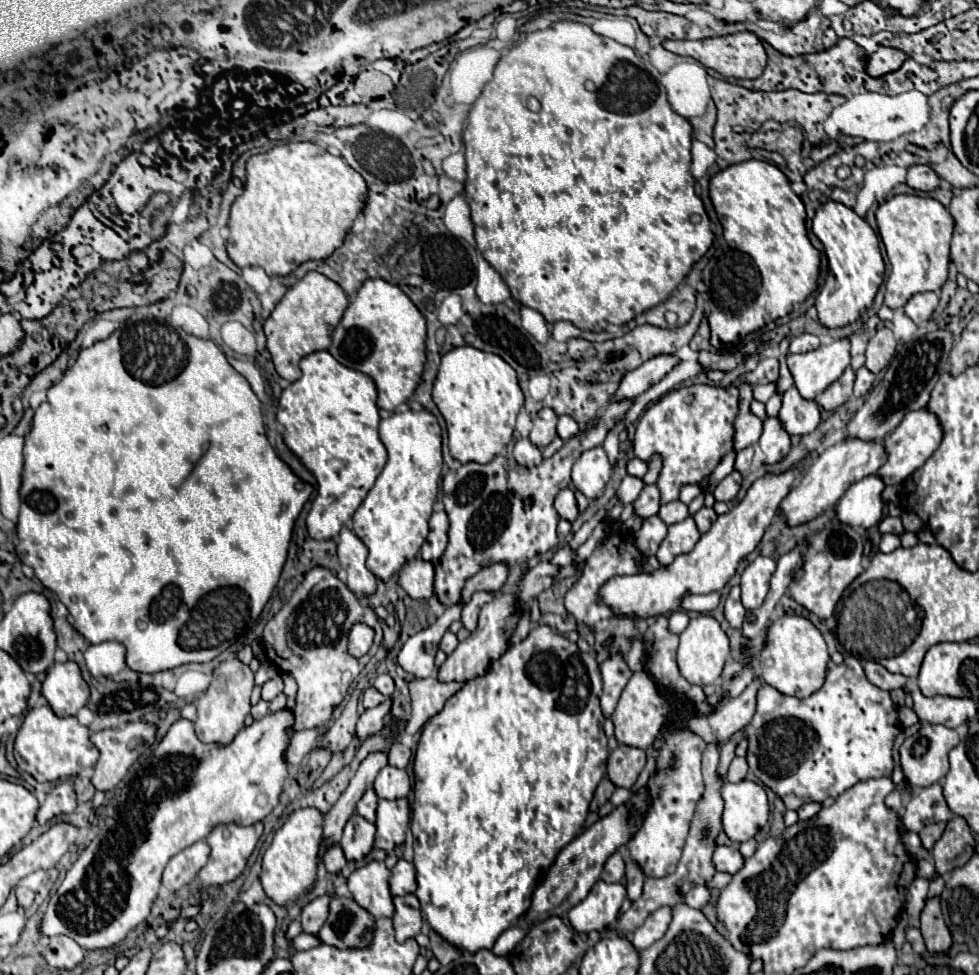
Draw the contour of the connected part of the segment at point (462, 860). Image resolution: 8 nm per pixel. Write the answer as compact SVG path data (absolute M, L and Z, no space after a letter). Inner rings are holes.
M538 625L520 645L510 645L508 651L490 665L490 673L478 679L468 681L458 693L454 693L444 709L436 713L422 729L418 749L414 755L414 801L416 811L412 815L412 835L414 835L414 867L416 867L416 897L422 905L422 913L428 925L442 935L452 945L476 953L480 949L492 949L494 941L502 931L516 923L530 907L532 891L536 889L538 879L542 881L548 867L554 863L562 847L566 847L576 835L582 833L588 805L592 801L594 789L606 773L606 735L602 729L604 717L600 711L602 695L602 677L598 663L594 659L582 659L578 645L566 639L562 633L554 631L550 625Z

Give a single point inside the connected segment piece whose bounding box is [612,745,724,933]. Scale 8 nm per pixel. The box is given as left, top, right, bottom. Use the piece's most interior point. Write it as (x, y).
(695, 868)

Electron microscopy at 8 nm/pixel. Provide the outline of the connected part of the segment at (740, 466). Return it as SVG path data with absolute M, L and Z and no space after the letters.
M746 447L746 449L738 451L738 455L736 455L736 463L734 463L734 469L736 469L738 473L744 475L744 473L750 469L750 461L752 461L752 447Z

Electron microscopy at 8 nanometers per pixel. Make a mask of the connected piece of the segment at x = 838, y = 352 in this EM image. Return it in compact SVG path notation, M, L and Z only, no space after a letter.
M844 337L800 355L788 353L786 363L800 395L804 399L816 399L816 395L834 383L850 365L850 339Z

